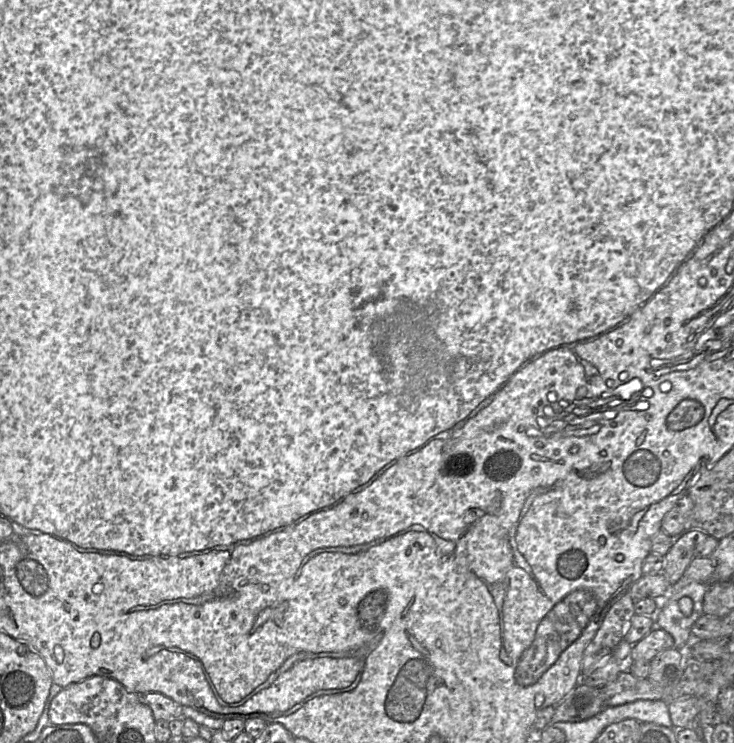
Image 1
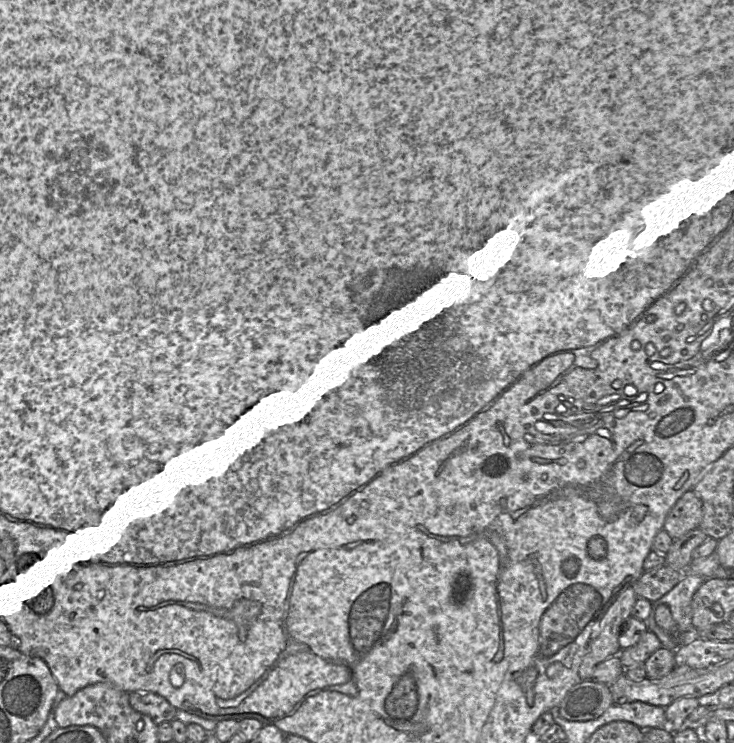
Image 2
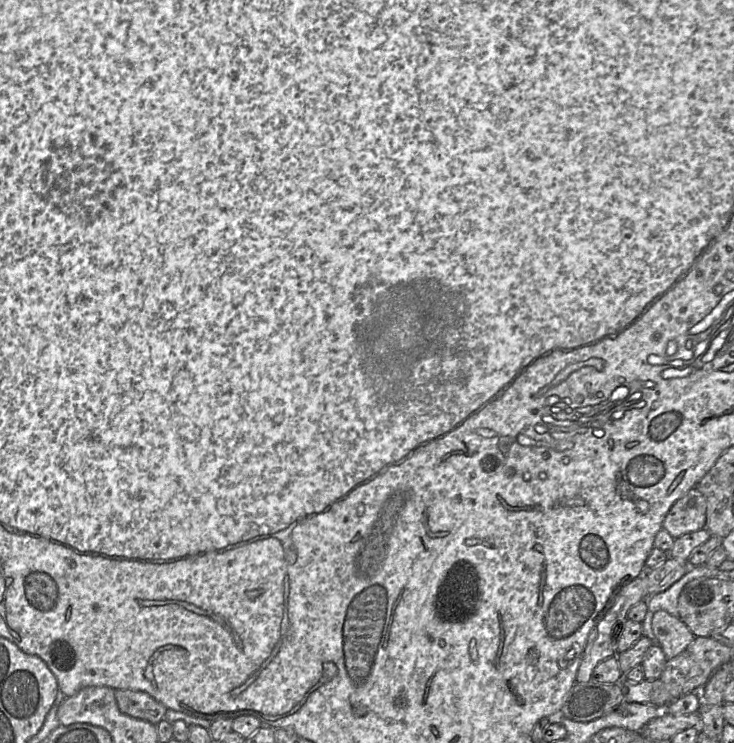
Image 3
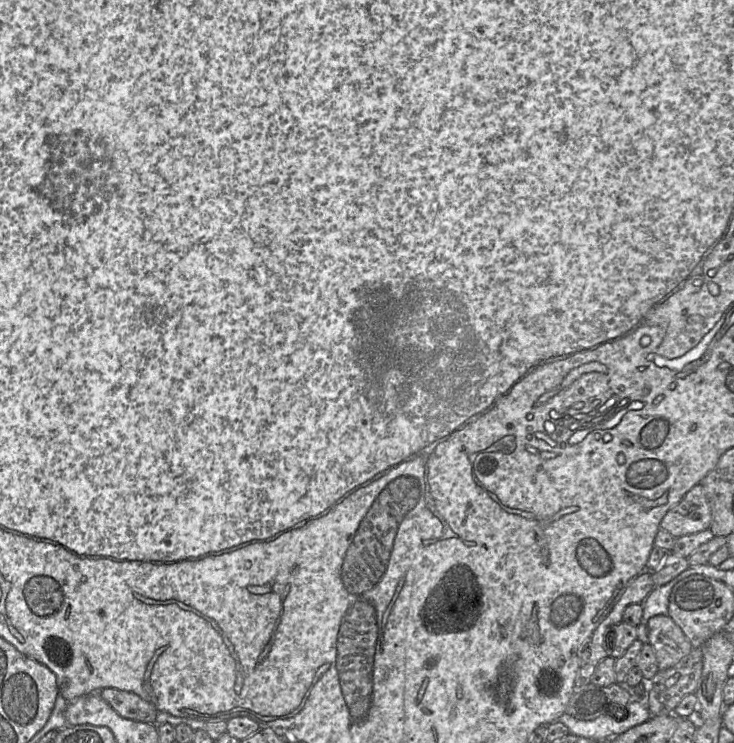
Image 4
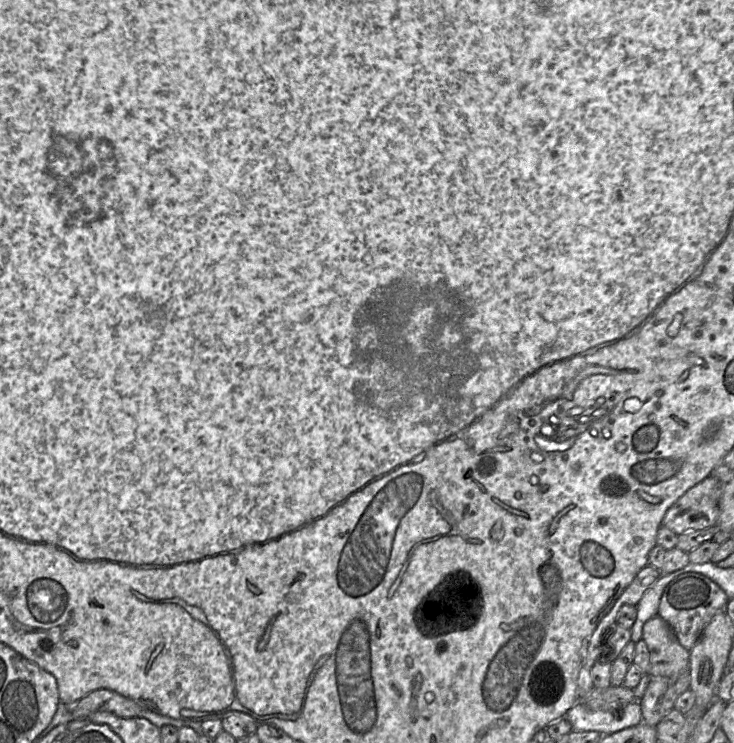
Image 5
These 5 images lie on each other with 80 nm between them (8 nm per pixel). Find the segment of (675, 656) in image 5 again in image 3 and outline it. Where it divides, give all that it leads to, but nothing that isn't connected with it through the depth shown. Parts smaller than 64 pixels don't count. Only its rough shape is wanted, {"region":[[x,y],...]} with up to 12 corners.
{"region":[[653,614],[652,631],[667,660],[696,638],[679,617]]}

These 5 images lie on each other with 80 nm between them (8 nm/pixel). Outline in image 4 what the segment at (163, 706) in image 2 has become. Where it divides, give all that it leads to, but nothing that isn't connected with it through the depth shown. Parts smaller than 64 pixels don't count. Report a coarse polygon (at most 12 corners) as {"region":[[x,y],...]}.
{"region":[[133,692],[100,695],[123,718],[156,721],[155,706]]}

